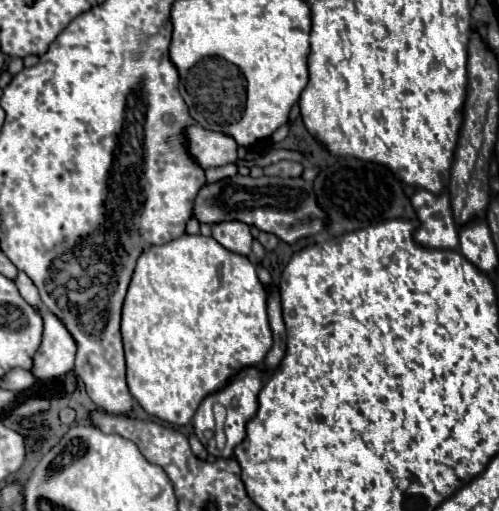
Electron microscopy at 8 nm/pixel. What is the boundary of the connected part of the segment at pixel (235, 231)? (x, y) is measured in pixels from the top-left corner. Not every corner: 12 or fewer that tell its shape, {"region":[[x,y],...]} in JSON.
{"region":[[238,220],[212,226],[212,236],[228,250],[248,256],[250,226]]}

